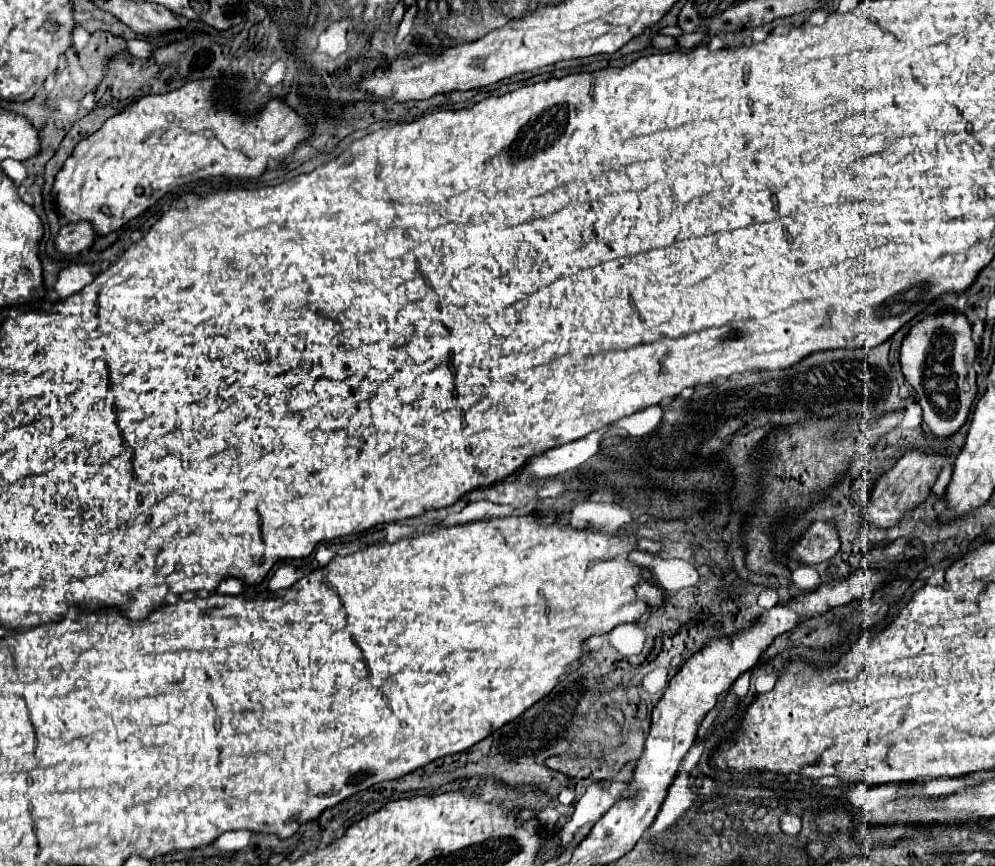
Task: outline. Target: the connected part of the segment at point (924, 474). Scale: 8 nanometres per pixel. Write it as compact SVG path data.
M908 452L904 458L898 460L898 464L888 470L876 484L872 500L868 504L868 514L872 518L872 524L876 528L892 528L906 512L910 512L914 506L924 502L930 494L930 488L936 482L938 472L946 466L944 456L924 456L920 452Z

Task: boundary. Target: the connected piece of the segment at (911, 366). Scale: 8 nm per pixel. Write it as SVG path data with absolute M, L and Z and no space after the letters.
M954 312L928 316L926 320L918 322L904 338L900 352L902 372L910 386L916 390L918 404L924 410L924 422L934 438L948 440L966 424L972 402L978 394L974 362L976 348L966 316Z

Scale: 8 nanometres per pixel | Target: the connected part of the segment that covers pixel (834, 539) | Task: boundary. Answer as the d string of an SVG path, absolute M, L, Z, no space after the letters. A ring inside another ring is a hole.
M814 522L800 542L790 550L790 558L802 564L818 564L830 560L840 550L840 536L836 524Z

